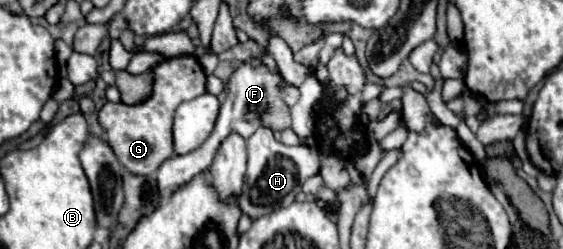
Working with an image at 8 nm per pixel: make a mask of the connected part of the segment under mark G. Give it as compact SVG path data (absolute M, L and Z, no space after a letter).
M192 55L166 59L164 63L154 67L154 93L148 101L138 105L124 103L106 103L100 111L100 125L106 129L106 139L114 149L118 161L136 175L150 177L156 169L172 157L172 117L176 107L186 101L202 95L206 91L206 75L200 61Z

